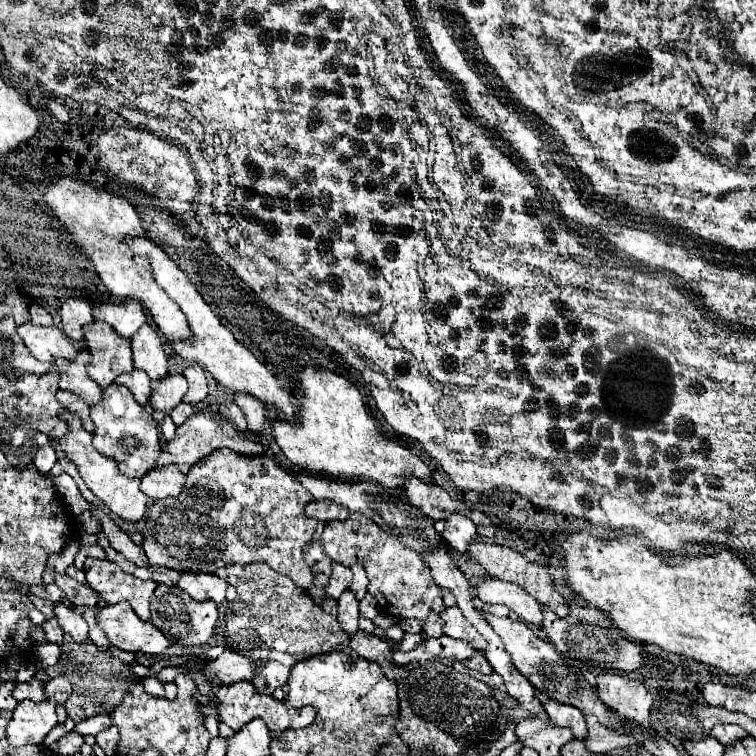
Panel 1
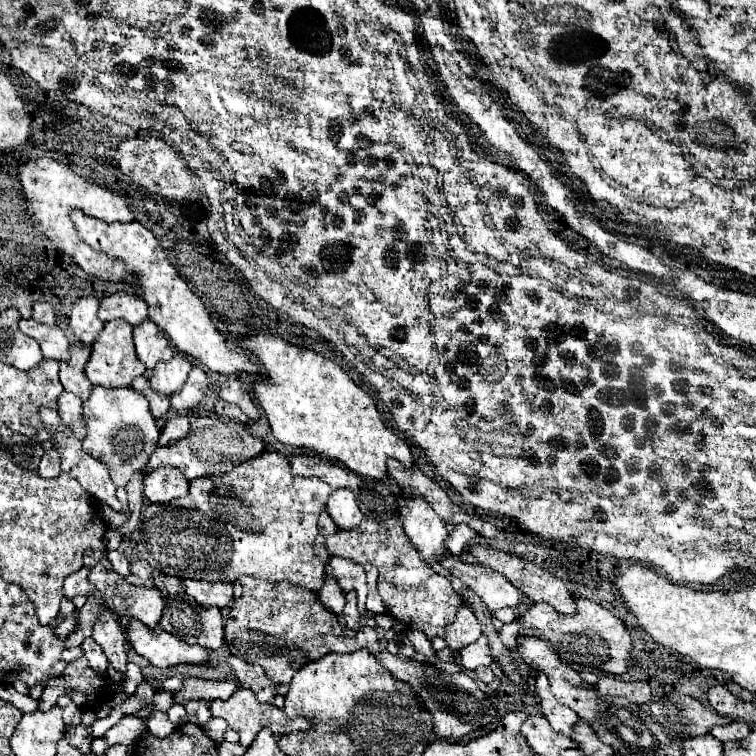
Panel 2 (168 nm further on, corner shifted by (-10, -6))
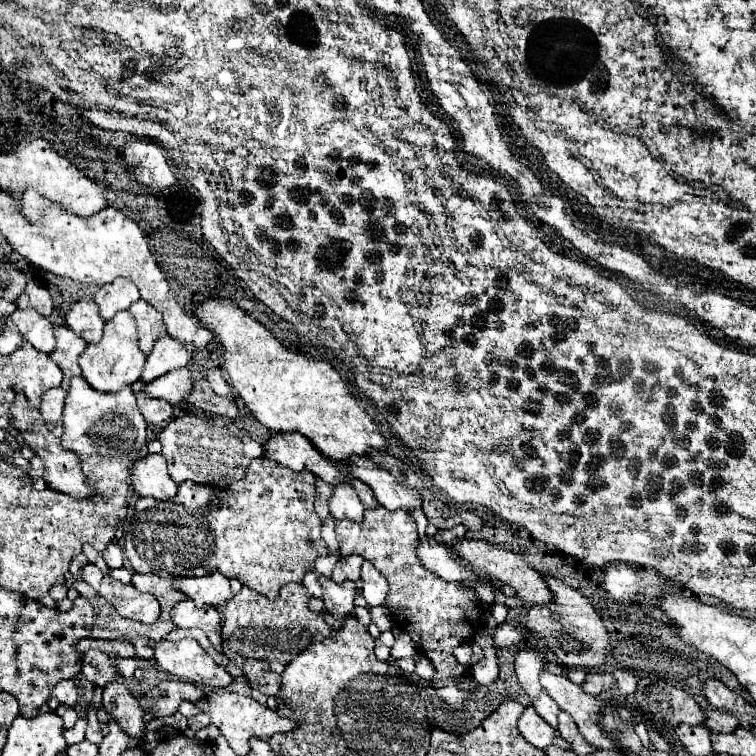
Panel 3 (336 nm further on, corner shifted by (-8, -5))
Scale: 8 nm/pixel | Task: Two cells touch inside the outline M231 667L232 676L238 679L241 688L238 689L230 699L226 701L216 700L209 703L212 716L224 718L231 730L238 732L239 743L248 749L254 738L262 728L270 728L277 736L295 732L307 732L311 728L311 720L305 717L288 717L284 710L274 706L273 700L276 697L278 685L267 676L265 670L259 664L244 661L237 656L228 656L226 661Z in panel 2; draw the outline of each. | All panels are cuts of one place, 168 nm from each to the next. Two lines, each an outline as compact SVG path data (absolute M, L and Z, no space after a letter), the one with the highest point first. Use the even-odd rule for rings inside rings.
M233 655L226 657L225 662L231 667L232 676L238 679L239 685L254 692L258 702L273 703L278 685L270 676L267 676L262 666L244 661Z
M241 687L238 689L230 699L226 701L216 700L209 703L210 713L212 716L224 718L231 730L238 732L239 743L248 749L254 738L262 728L270 728L272 733L277 736L286 735L295 732L307 732L311 728L311 720L305 717L288 717L284 710L274 706L274 703L260 703L256 699L254 692Z

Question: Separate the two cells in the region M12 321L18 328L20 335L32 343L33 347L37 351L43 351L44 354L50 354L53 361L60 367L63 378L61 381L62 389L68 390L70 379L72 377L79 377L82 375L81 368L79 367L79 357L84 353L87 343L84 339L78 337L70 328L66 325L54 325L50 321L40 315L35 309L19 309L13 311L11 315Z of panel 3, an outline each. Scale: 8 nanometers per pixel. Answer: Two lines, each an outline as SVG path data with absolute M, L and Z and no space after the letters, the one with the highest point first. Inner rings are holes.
M17 308L13 311L11 318L20 335L25 341L32 343L37 351L49 354L54 350L56 339L54 338L53 324L38 311L32 308Z
M54 325L53 333L56 345L49 354L62 371L62 389L68 390L70 379L82 375L79 357L84 353L87 343L66 325Z

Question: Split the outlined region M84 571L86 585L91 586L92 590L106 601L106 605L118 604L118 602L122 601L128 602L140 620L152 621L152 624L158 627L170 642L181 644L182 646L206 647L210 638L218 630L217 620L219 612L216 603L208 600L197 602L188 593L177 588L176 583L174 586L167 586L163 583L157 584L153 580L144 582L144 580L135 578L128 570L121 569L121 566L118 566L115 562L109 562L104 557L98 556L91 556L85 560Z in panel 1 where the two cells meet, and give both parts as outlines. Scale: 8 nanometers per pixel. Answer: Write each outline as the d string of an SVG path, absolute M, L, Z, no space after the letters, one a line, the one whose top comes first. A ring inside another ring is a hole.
M91 556L85 560L85 583L91 586L92 590L106 601L106 605L118 604L118 602L126 601L132 607L140 620L150 621L151 614L149 604L151 602L152 593L159 584L153 580L140 580L135 578L128 570L121 569L115 562L109 562L104 557Z
M159 584L152 593L149 604L152 624L158 627L168 638L168 641L182 646L206 647L210 638L218 630L219 612L215 602L204 600L197 602L184 591L174 586Z

